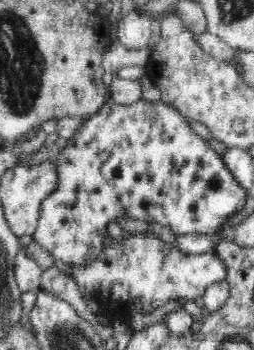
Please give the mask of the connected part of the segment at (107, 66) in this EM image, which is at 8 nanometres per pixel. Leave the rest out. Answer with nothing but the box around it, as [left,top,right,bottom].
[103,40,151,74]

